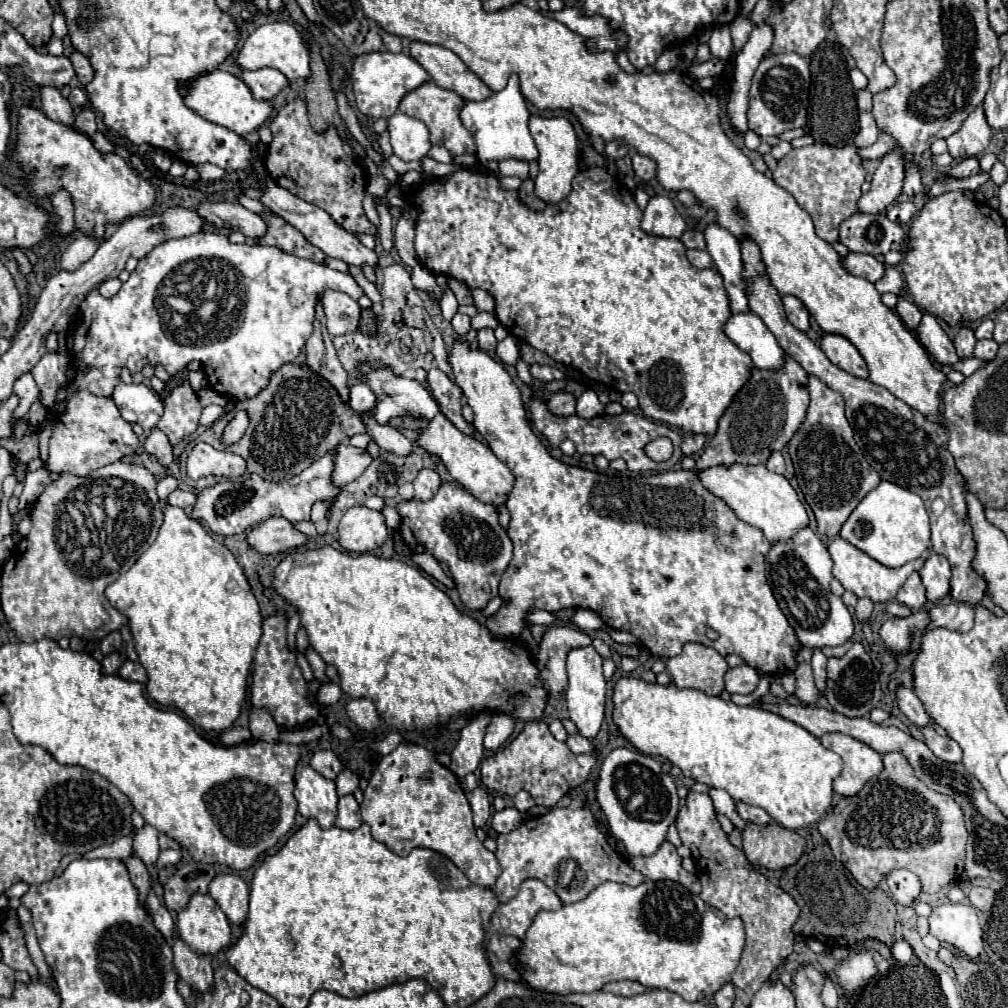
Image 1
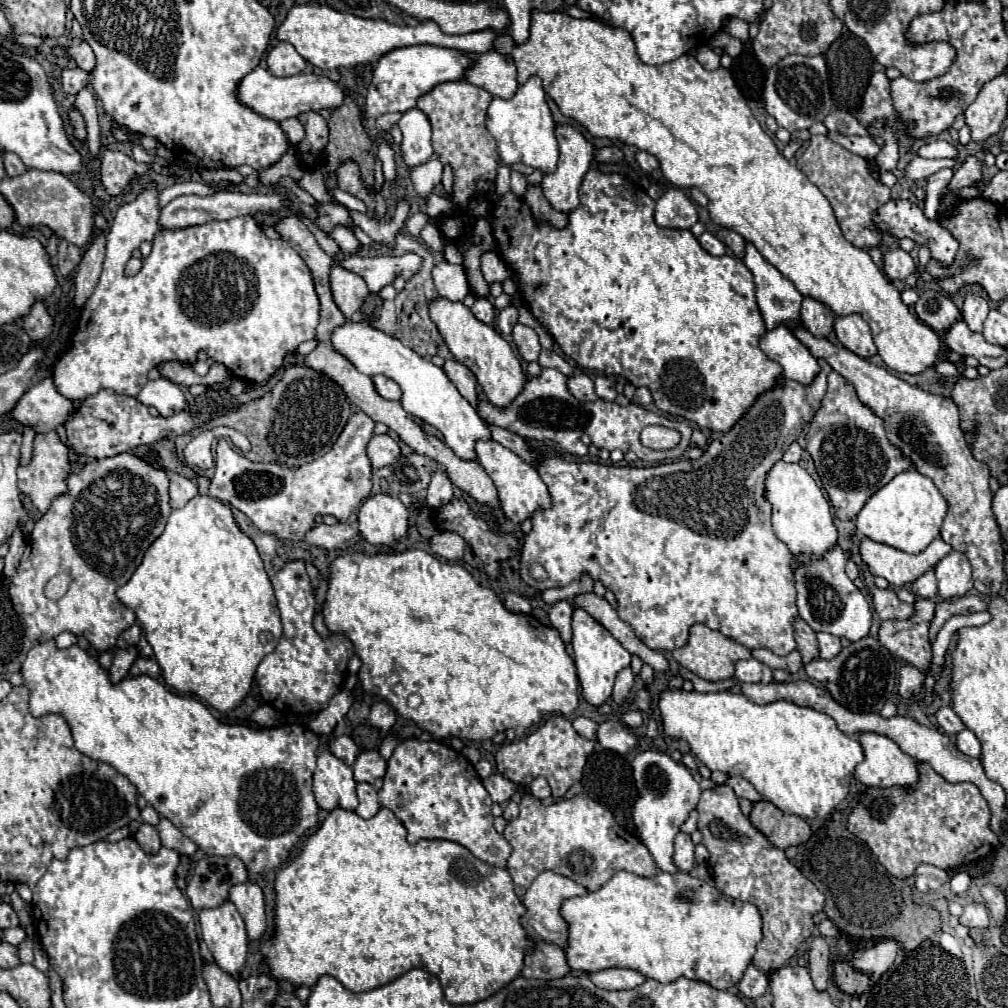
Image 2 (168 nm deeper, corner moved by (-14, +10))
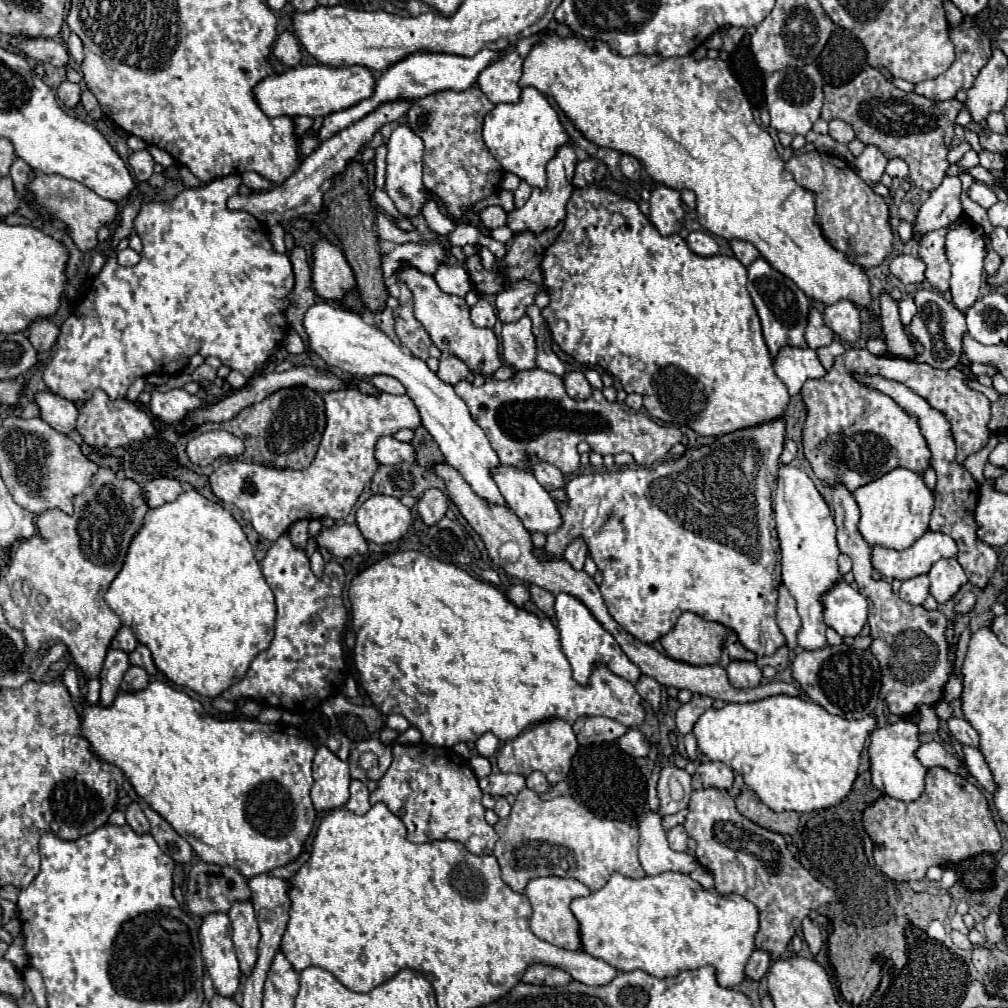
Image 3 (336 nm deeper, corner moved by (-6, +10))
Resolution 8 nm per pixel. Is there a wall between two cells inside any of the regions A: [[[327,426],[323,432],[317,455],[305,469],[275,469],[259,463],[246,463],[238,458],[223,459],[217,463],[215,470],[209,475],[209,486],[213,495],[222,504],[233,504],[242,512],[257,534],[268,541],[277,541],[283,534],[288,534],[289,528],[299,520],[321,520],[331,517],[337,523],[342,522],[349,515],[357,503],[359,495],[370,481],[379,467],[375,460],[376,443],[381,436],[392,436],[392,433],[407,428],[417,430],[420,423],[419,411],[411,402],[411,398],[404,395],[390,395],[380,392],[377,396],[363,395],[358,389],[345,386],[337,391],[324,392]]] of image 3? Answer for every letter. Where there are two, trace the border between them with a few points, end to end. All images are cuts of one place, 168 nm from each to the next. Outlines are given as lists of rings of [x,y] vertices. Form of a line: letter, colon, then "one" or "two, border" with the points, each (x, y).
A: one

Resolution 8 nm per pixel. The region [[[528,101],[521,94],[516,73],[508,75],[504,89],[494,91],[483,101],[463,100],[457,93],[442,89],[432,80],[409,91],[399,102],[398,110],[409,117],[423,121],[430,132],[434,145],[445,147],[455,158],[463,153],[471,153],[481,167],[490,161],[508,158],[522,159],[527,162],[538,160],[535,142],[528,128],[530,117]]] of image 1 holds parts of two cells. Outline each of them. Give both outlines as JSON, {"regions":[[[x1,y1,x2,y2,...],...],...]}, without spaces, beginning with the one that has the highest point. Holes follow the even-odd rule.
{"regions":[[[516,73,508,75,504,89,494,91,483,101,464,100,460,109,460,121,473,135,476,144,475,161,485,167,490,161,508,158,522,159,527,162,538,160,535,142,528,128,530,117,528,101,521,94]],[[432,80,419,85,417,89,409,91,399,102,398,110,409,117,423,121,430,132,430,140,434,145,445,147,455,158,461,158,463,153,471,153,471,158,475,157,476,144,473,135,463,126,460,121,460,109,464,100,449,89,442,89]]]}

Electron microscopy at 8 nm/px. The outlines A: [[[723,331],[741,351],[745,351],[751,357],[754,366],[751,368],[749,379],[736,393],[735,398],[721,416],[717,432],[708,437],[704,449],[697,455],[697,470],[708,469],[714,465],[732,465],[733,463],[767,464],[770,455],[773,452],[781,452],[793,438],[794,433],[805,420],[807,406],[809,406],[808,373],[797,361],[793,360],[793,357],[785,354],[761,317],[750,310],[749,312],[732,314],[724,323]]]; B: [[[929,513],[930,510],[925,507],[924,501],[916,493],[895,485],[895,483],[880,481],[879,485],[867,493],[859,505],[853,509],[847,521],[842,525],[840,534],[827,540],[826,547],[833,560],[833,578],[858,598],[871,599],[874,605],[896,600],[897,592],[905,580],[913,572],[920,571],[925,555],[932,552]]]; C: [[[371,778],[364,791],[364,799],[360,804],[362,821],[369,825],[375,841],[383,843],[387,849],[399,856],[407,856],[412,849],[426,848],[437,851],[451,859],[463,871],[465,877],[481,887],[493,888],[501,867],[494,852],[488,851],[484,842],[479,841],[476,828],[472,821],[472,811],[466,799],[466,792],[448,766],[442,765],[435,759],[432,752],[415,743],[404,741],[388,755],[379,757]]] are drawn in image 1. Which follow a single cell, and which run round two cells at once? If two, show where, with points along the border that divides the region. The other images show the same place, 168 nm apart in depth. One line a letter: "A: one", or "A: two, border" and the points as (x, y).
A: two, border (785, 354), (782, 364), (778, 368), (763, 369), (753, 366)
B: two, border (838, 535), (886, 566), (901, 566), (909, 560), (923, 557)
C: one

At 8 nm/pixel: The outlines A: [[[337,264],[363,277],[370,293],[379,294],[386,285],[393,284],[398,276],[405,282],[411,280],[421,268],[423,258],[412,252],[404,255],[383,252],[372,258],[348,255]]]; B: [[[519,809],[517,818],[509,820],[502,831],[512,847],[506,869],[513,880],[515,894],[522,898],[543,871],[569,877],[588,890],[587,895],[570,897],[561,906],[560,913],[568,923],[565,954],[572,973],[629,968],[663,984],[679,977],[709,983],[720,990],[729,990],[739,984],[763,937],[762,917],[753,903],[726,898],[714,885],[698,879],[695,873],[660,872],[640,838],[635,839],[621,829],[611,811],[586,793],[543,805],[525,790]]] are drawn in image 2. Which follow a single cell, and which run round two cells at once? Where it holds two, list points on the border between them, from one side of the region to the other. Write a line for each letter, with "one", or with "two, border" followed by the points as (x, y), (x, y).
A: one
B: two, border (659, 872), (652, 876), (640, 876), (634, 872), (621, 869), (596, 890), (588, 892)

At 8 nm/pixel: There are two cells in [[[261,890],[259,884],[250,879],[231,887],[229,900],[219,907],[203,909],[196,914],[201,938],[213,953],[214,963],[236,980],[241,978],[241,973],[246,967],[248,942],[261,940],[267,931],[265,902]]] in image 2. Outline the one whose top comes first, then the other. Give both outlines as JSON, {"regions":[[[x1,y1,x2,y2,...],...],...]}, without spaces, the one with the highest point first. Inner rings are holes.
{"regions":[[[248,880,231,887,229,900,239,911,246,926,248,942,261,940,267,931,264,896,257,882]],[[228,900,219,907,201,910,196,917,201,938,207,943,208,950,213,953,214,963,231,977,240,979,248,958,248,937,243,918,235,905]]]}

